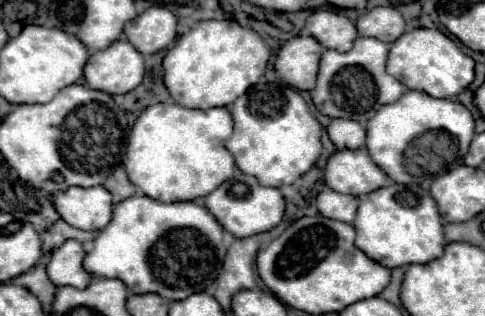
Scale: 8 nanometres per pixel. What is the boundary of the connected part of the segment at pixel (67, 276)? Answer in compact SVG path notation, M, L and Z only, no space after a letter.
M65 241L51 253L51 261L47 265L47 275L53 285L63 287L71 285L77 289L85 289L91 281L91 275L83 269L85 251L79 241Z

